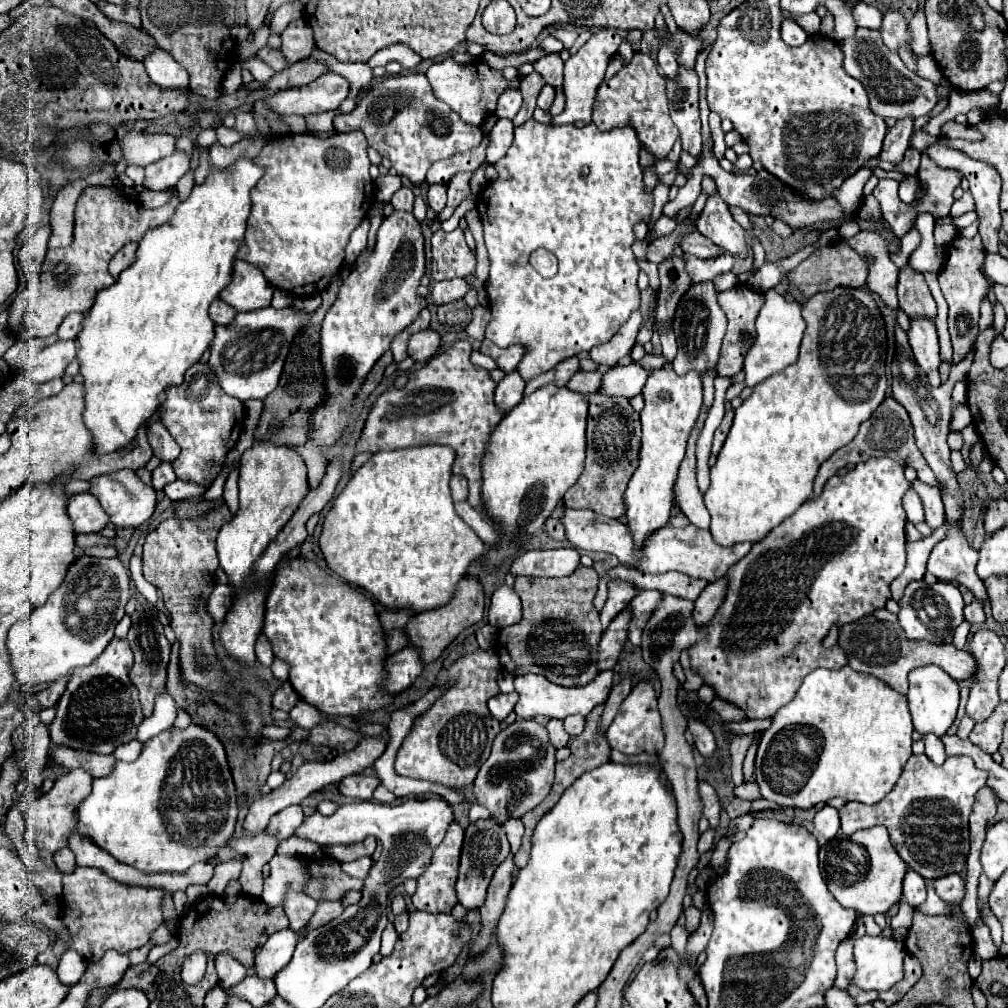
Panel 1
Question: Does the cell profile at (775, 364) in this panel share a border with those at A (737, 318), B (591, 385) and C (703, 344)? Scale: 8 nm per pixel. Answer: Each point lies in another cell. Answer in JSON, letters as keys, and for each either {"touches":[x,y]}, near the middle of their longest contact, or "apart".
{"A":{"touches":[755,331]},"B":"apart","C":"apart"}

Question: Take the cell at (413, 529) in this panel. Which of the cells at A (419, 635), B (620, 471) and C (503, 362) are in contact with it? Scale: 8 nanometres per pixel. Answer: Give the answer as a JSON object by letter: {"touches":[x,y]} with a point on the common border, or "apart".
{"A":{"touches":[443,604]},"B":"apart","C":"apart"}

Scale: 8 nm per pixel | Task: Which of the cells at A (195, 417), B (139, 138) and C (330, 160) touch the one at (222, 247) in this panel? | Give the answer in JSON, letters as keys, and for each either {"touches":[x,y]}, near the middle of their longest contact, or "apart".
{"A":{"touches":[176,384]},"B":"apart","C":{"touches":[251,205]}}

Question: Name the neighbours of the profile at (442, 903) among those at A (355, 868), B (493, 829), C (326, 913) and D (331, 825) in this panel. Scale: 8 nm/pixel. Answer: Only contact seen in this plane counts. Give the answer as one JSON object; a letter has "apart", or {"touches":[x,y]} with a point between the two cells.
{"A":"apart","B":{"touches":[458,867]},"C":"apart","D":{"touches":[434,849]}}

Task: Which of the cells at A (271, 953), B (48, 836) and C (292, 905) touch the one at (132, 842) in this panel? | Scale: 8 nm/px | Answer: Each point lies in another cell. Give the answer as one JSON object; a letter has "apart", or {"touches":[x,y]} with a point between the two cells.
{"A":"apart","B":{"touches":[80,803]},"C":"apart"}

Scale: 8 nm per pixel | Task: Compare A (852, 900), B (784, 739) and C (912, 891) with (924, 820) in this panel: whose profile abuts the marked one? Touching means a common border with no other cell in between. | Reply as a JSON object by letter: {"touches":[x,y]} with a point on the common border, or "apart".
{"A":{"touches":[888,836]},"B":{"touches":[888,793]},"C":{"touches":[917,873]}}

